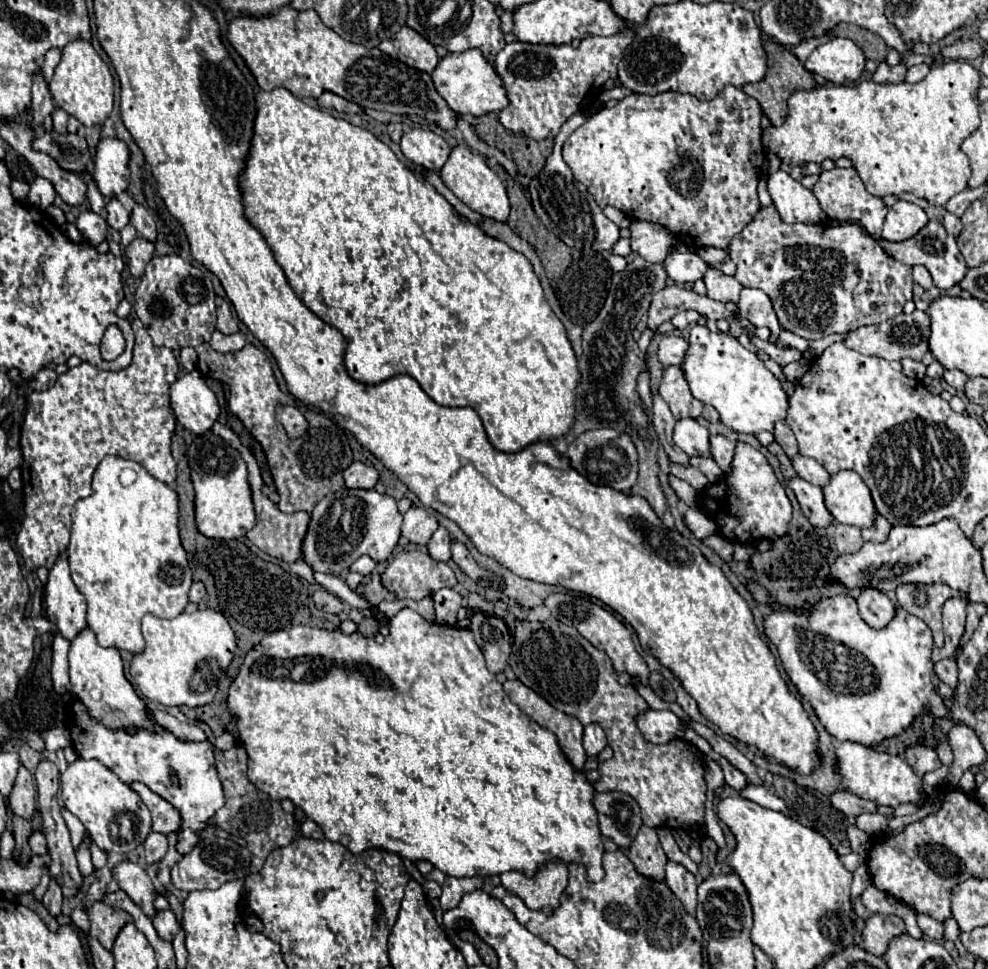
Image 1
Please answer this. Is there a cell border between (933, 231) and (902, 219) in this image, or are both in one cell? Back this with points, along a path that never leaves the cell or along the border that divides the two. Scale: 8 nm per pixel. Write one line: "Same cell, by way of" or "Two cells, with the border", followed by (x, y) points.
Two cells, with the border (882, 238), (892, 242), (906, 241), (907, 239), (914, 237), (921, 229), (923, 229), (923, 227), (927, 225), (928, 221)

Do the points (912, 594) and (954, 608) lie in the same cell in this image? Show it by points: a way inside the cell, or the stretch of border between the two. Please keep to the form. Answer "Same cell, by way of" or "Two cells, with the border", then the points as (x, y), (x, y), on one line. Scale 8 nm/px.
Two cells, with the border (940, 648), (944, 647), (944, 633), (942, 628), (942, 608), (944, 602), (951, 597), (960, 597), (967, 600)

